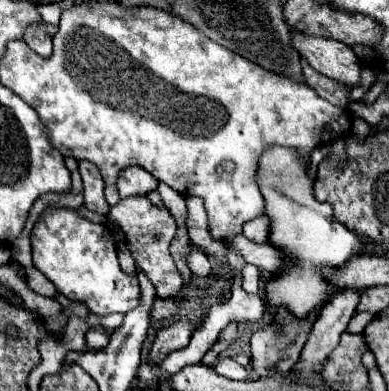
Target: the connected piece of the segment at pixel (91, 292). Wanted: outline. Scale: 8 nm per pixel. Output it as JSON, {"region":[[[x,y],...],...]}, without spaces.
{"region":[[[58,208],[56,212],[52,212],[52,216],[40,216],[34,232],[32,232],[32,250],[34,250],[34,266],[52,282],[56,284],[56,290],[62,290],[62,294],[70,300],[82,302],[88,306],[90,312],[106,316],[112,312],[130,312],[138,306],[140,300],[140,284],[138,284],[138,276],[126,274],[120,264],[118,264],[118,256],[116,256],[116,244],[112,240],[112,234],[108,228],[104,228],[102,224],[90,222],[88,218],[80,216],[76,210],[72,208]]]}

